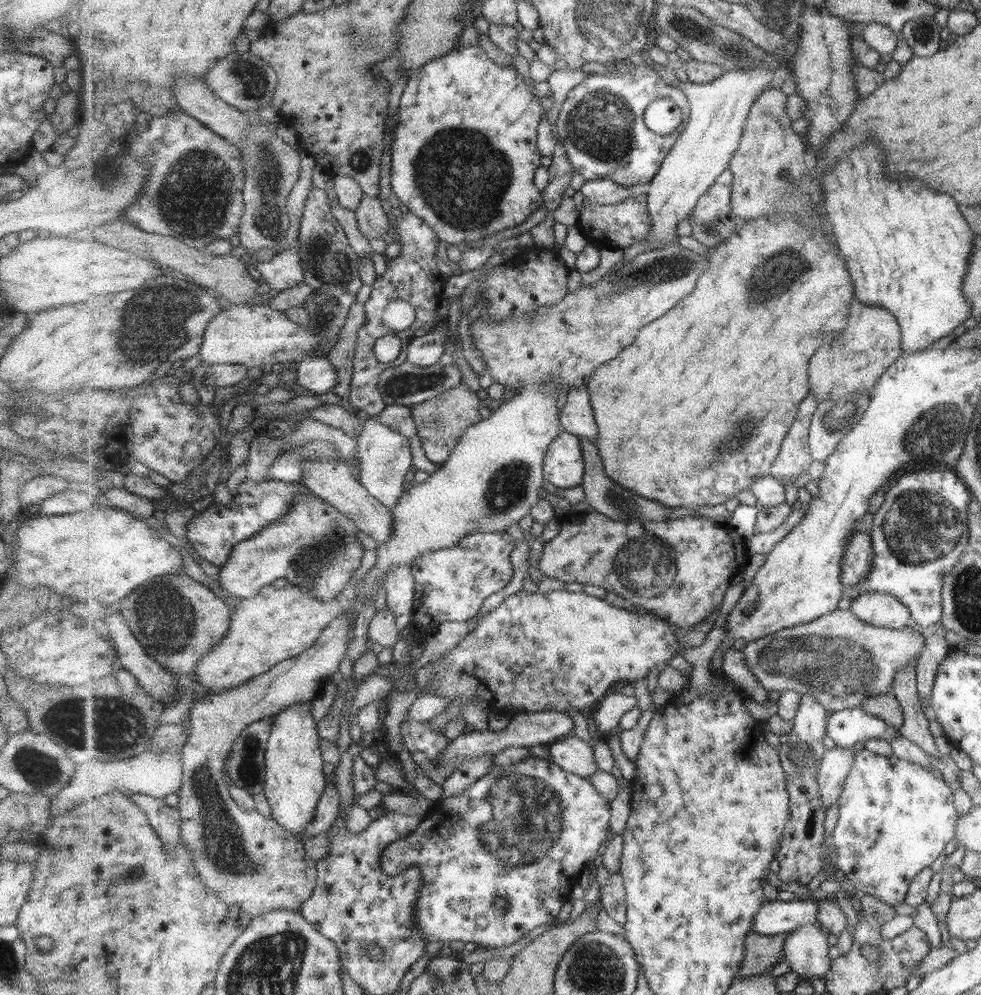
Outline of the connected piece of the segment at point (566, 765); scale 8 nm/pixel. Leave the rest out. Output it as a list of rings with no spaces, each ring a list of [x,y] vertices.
[[[574,734],[553,742],[549,751],[551,760],[563,767],[563,770],[583,778],[589,778],[598,772],[593,748]]]

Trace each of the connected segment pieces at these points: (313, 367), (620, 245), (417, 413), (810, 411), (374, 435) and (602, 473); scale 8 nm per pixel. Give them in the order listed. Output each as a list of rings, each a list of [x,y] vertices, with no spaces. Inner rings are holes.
[[[326,355],[309,356],[294,367],[299,385],[307,388],[312,394],[325,394],[337,384],[337,368],[329,362]]]
[[[645,194],[629,198],[621,204],[613,205],[601,205],[584,200],[579,225],[588,240],[596,242],[599,248],[624,249],[641,242],[641,240],[646,240],[652,233],[651,223],[652,220],[648,210],[648,194]]]
[[[461,383],[431,400],[412,406],[411,415],[416,424],[422,449],[428,460],[442,464],[451,456],[463,433],[470,426],[483,420],[481,414],[479,414],[479,404],[481,404],[481,400],[476,392],[471,391],[467,384]]]
[[[810,392],[800,404],[798,416],[785,437],[782,452],[772,466],[771,475],[784,485],[789,479],[795,480],[807,474],[814,461],[810,451],[810,426],[817,410],[816,396]]]
[[[371,416],[364,422],[362,433],[358,436],[359,456],[361,466],[360,481],[368,491],[378,498],[387,508],[393,510],[403,496],[407,474],[413,467],[413,450],[409,438],[397,430],[381,424],[377,417]]]
[[[581,437],[581,439],[584,461],[586,462],[586,473],[582,484],[582,487],[586,492],[586,505],[591,506],[593,510],[600,512],[601,514],[610,516],[616,521],[623,521],[638,527],[645,524],[647,521],[661,522],[669,520],[667,516],[673,512],[673,508],[665,506],[656,500],[645,498],[640,494],[621,486],[612,478],[609,478],[603,464],[603,456],[599,452],[596,443],[587,437]]]

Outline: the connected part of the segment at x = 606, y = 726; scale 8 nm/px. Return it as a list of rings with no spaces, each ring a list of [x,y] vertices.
[[[609,694],[605,696],[596,706],[594,712],[594,722],[597,730],[602,733],[602,739],[608,740],[620,728],[621,717],[630,710],[638,706],[635,695],[625,696]]]

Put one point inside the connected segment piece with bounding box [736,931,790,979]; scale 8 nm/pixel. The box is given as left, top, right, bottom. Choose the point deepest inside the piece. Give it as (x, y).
(762, 951)

